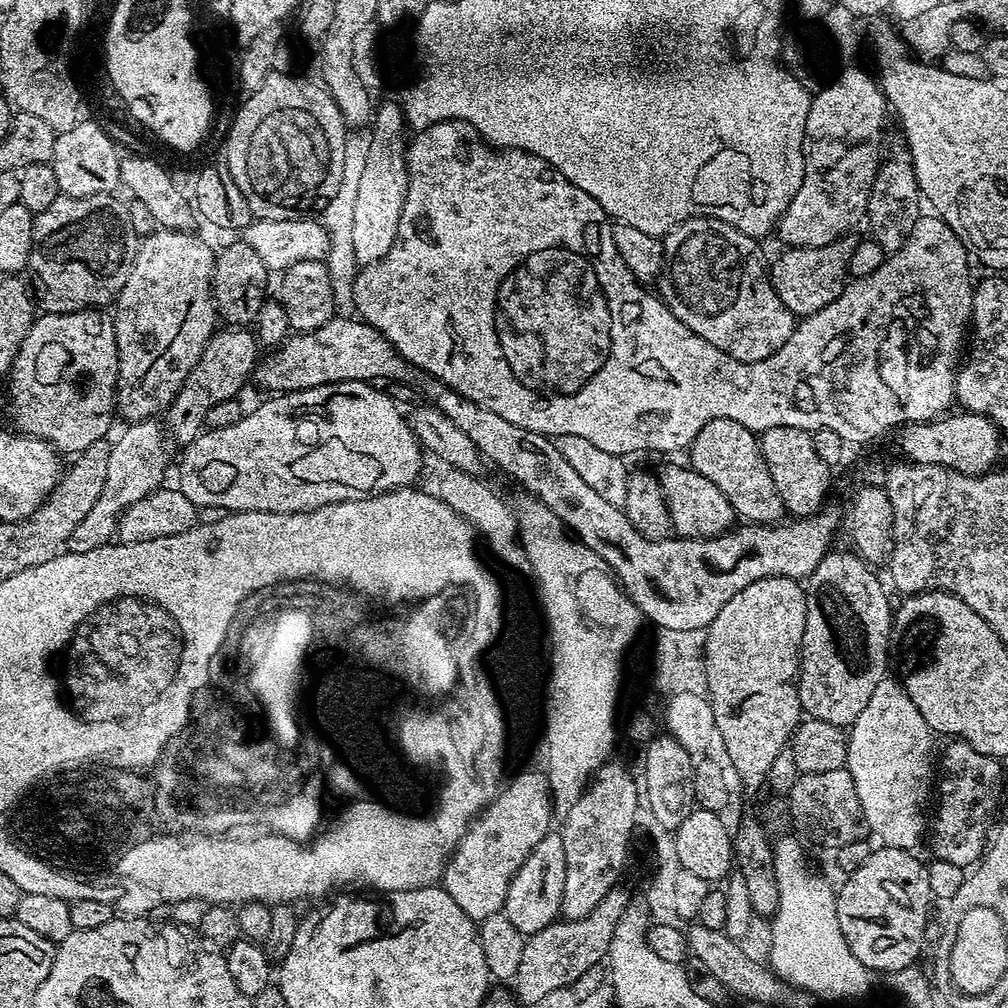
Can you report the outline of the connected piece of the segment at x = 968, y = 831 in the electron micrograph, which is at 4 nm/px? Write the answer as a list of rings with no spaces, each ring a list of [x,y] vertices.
[[[953,739],[949,744],[952,745],[945,750],[944,757],[938,760],[940,805],[936,808],[936,817],[933,815],[930,820],[931,855],[967,869],[986,851],[986,837],[1004,796],[1004,768],[997,757],[974,750],[974,746],[965,740]]]

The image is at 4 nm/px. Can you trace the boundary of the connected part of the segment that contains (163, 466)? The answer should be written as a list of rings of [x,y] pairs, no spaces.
[[[154,420],[131,423],[120,438],[113,441],[100,497],[70,534],[65,545],[68,552],[86,553],[111,543],[119,529],[123,512],[165,483],[170,456],[164,436],[156,423]]]

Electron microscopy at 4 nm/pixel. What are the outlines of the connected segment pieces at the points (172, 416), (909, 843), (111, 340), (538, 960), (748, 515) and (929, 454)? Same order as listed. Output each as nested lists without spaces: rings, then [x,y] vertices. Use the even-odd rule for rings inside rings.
[[[232,326],[223,332],[217,330],[206,342],[194,370],[186,374],[186,382],[172,399],[172,405],[166,410],[168,424],[172,427],[172,436],[180,446],[193,444],[200,433],[205,431],[207,414],[214,406],[228,399],[237,399],[244,388],[244,383],[250,380],[258,363],[257,338],[251,331],[240,326]]]
[[[887,676],[874,688],[865,710],[859,714],[849,729],[847,752],[847,769],[851,772],[860,797],[863,814],[870,828],[871,835],[881,845],[890,848],[907,848],[916,850],[920,839],[925,839],[928,824],[928,813],[924,808],[930,794],[930,784],[934,782],[936,764],[932,750],[934,733],[929,724],[914,706],[913,700],[905,691],[903,683],[894,677]]]
[[[85,310],[82,312],[50,312],[40,314],[33,319],[30,330],[18,350],[18,354],[12,363],[12,371],[8,373],[6,380],[8,384],[8,412],[17,429],[23,435],[34,436],[38,440],[45,440],[56,449],[57,453],[72,452],[79,454],[84,452],[94,442],[105,439],[112,428],[112,415],[117,415],[116,407],[116,379],[118,378],[118,346],[116,345],[116,326],[111,315],[103,316],[105,313],[100,310]]]
[[[624,886],[611,888],[606,898],[586,918],[557,919],[556,923],[527,937],[522,950],[522,962],[514,981],[514,995],[521,1005],[534,1006],[553,990],[571,988],[590,966],[601,963],[610,950],[614,930],[629,907],[628,892]]]
[[[714,418],[698,430],[694,442],[687,449],[690,466],[702,478],[710,478],[730,502],[733,513],[741,521],[750,524],[775,524],[783,521],[786,509],[774,478],[770,478],[770,466],[764,461],[757,433],[750,431],[742,422],[730,418]],[[741,516],[741,517],[740,517]]]
[[[960,410],[957,413],[957,416],[948,414],[927,422],[909,422],[903,425],[898,435],[900,435],[900,448],[908,455],[905,457],[913,464],[941,464],[943,468],[953,468],[958,472],[979,474],[993,471],[998,464],[996,459],[1000,456],[1000,432],[995,424],[997,421],[993,417],[980,416],[967,410]]]

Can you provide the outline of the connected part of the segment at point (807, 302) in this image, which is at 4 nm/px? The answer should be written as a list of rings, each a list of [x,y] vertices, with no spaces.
[[[849,234],[826,246],[785,247],[784,253],[776,261],[771,261],[772,288],[778,294],[780,301],[791,310],[793,316],[797,318],[812,316],[838,299],[846,283],[850,254],[854,254],[856,241],[857,237]]]

